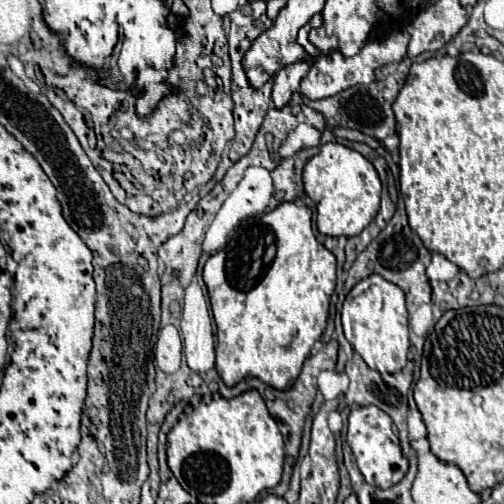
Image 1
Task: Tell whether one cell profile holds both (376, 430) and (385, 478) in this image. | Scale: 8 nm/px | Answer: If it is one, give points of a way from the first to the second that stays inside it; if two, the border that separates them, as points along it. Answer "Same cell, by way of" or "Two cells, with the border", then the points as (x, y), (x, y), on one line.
Same cell, by way of (379, 454)

